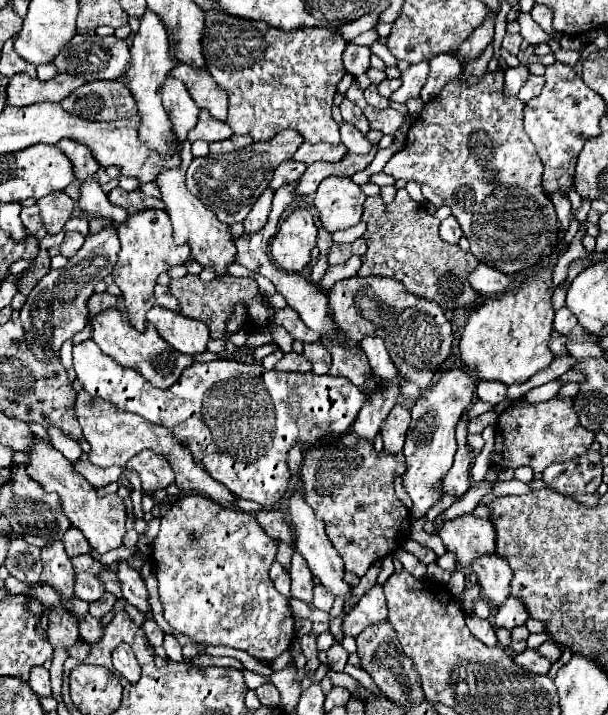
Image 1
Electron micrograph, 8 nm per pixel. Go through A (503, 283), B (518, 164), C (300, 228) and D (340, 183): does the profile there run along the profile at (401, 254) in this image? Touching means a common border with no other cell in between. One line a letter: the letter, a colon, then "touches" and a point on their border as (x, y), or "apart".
A: touches (470, 284)
B: touches (475, 256)
C: apart
D: touches (362, 208)

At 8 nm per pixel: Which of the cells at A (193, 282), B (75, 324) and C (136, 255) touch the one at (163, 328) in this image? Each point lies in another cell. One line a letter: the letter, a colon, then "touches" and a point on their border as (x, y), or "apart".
A: touches (199, 320)
B: apart
C: touches (147, 311)

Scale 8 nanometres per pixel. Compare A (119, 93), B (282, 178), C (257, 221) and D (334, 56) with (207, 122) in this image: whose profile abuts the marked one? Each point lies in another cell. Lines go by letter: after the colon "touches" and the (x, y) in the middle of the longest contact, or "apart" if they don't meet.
A: apart
B: apart
C: apart
D: touches (230, 128)

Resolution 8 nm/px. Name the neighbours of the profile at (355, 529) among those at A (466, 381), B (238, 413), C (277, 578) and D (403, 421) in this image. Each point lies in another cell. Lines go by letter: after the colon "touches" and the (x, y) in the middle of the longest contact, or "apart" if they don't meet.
A: touches (405, 463)
B: touches (319, 442)
C: apart
D: touches (390, 452)

